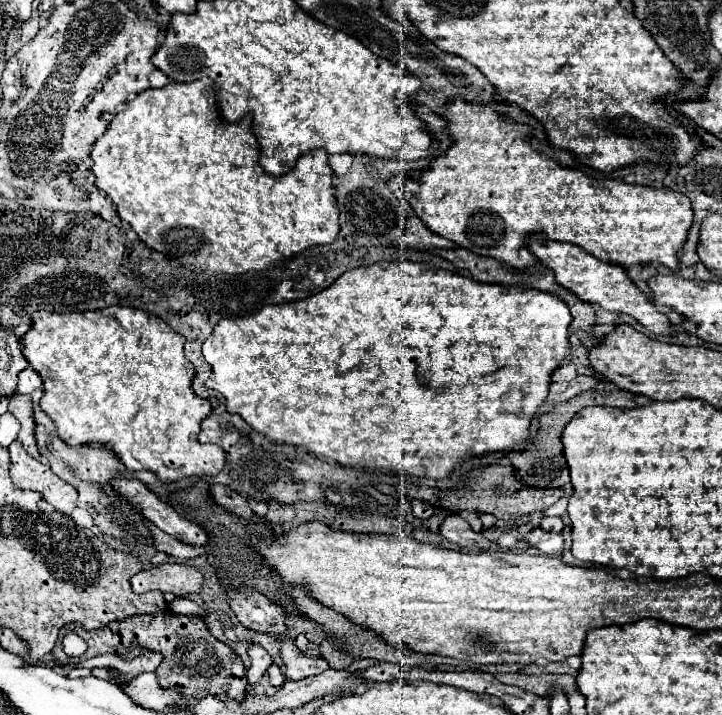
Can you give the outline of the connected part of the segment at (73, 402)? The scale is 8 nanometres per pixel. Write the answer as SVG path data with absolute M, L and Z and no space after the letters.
M106 307L102 311L86 311L86 313L48 313L48 311L36 311L32 315L32 327L22 339L22 353L28 359L28 363L40 373L44 381L44 397L40 399L42 411L56 423L58 437L68 445L110 445L112 451L120 457L120 461L126 465L128 471L150 471L154 473L160 483L176 483L184 477L192 475L218 475L224 469L226 453L220 445L202 445L198 441L200 425L202 421L212 413L212 405L206 399L200 399L192 391L192 379L194 379L194 367L184 357L184 337L172 331L160 317L154 317L146 311L138 311L132 307Z

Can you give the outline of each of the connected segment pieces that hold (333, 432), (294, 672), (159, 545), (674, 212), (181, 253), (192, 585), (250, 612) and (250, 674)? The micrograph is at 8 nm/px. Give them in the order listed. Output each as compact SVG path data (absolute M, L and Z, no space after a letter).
M412 261L376 263L370 267L346 271L330 287L308 299L282 305L266 305L256 315L218 321L212 335L202 345L202 355L212 367L212 375L208 377L206 387L222 393L228 411L238 413L254 431L262 433L272 443L302 445L310 455L332 459L342 467L360 467L368 473L406 473L414 477L448 479L454 469L476 455L514 449L528 441L530 421L548 395L550 375L570 355L570 321L572 317L568 305L550 293L536 289L502 287L496 283L478 283L444 269L422 271L420 263Z
M286 639L282 649L280 649L280 655L284 659L284 665L286 665L286 681L300 681L300 679L306 679L306 677L314 677L322 671L328 669L328 661L322 659L322 657L304 657L300 655L298 647Z
M152 523L148 525L152 529L152 535L154 535L154 545L158 551L164 551L172 557L178 557L178 559L188 559L188 557L198 557L202 553L206 553L202 547L192 547L192 545L186 545L186 543L180 543L178 539L170 537L168 533L162 533L158 527L154 527Z
M456 99L446 109L444 119L448 121L446 129L452 135L454 145L444 155L436 157L420 179L396 177L392 181L392 189L412 205L416 215L434 233L470 249L476 255L492 257L516 269L538 265L538 259L534 259L534 253L528 249L530 237L568 241L584 247L584 251L600 261L618 263L622 267L632 267L636 263L662 263L672 271L678 269L678 253L686 243L694 219L694 211L686 195L672 189L628 185L614 179L598 183L588 181L588 175L582 171L562 167L554 159L540 155L528 141L528 125L500 115L488 105L484 107Z
M202 77L194 83L170 83L162 89L148 89L138 93L134 99L128 101L128 109L120 111L112 123L108 125L108 131L94 143L92 147L92 173L96 177L96 187L102 189L112 203L118 209L118 215L122 221L126 221L136 235L154 251L164 253L170 259L176 259L182 267L186 269L194 269L194 271L208 271L208 273L228 273L228 275L242 275L248 271L266 271L272 267L284 267L292 255L296 255L298 251L304 251L308 247L314 245L324 245L324 243L332 243L338 233L340 233L340 225L338 225L338 203L334 197L334 189L332 189L332 177L334 171L328 165L328 155L324 149L316 149L312 153L306 153L298 159L296 167L280 177L274 177L274 185L272 185L272 177L266 175L259 165L260 149L256 145L256 139L232 139L232 127L224 121L224 117L218 113L216 107L216 93L212 89L212 81L208 77Z
M158 565L136 573L130 579L134 593L146 593L152 589L170 591L176 597L200 593L204 587L204 573L190 565Z
M246 589L240 593L230 593L230 607L238 621L260 633L284 633L286 613L262 597L258 591Z
M250 645L248 655L252 657L252 667L246 671L246 679L248 679L250 685L256 685L266 675L268 667L272 665L272 659L266 653L266 649L262 649L260 645Z

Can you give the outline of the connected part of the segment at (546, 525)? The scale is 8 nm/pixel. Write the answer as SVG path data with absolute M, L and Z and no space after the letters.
M544 517L544 519L540 521L540 527L546 529L546 531L550 531L550 533L562 533L564 523L562 523L560 517Z

